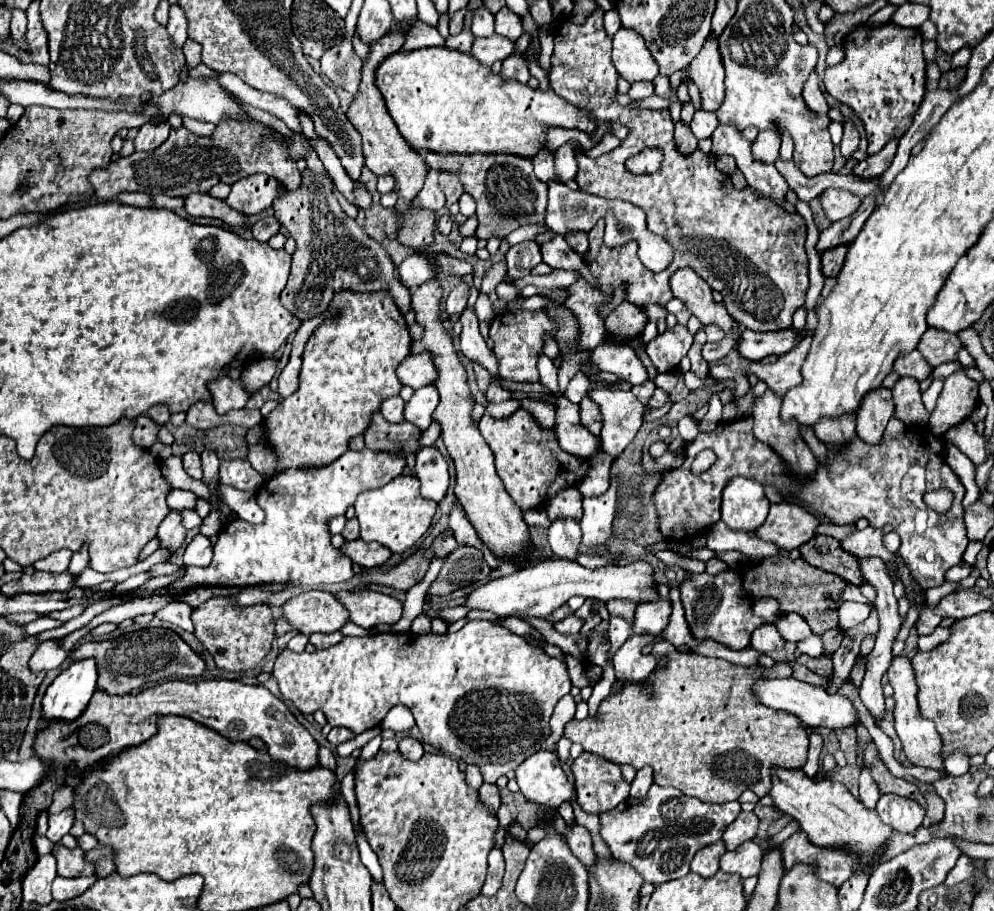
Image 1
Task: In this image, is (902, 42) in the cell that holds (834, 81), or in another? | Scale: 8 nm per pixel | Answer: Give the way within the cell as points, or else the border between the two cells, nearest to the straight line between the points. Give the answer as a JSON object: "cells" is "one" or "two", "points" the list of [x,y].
{"cells":"one","points":[[847,74],[867,67]]}

